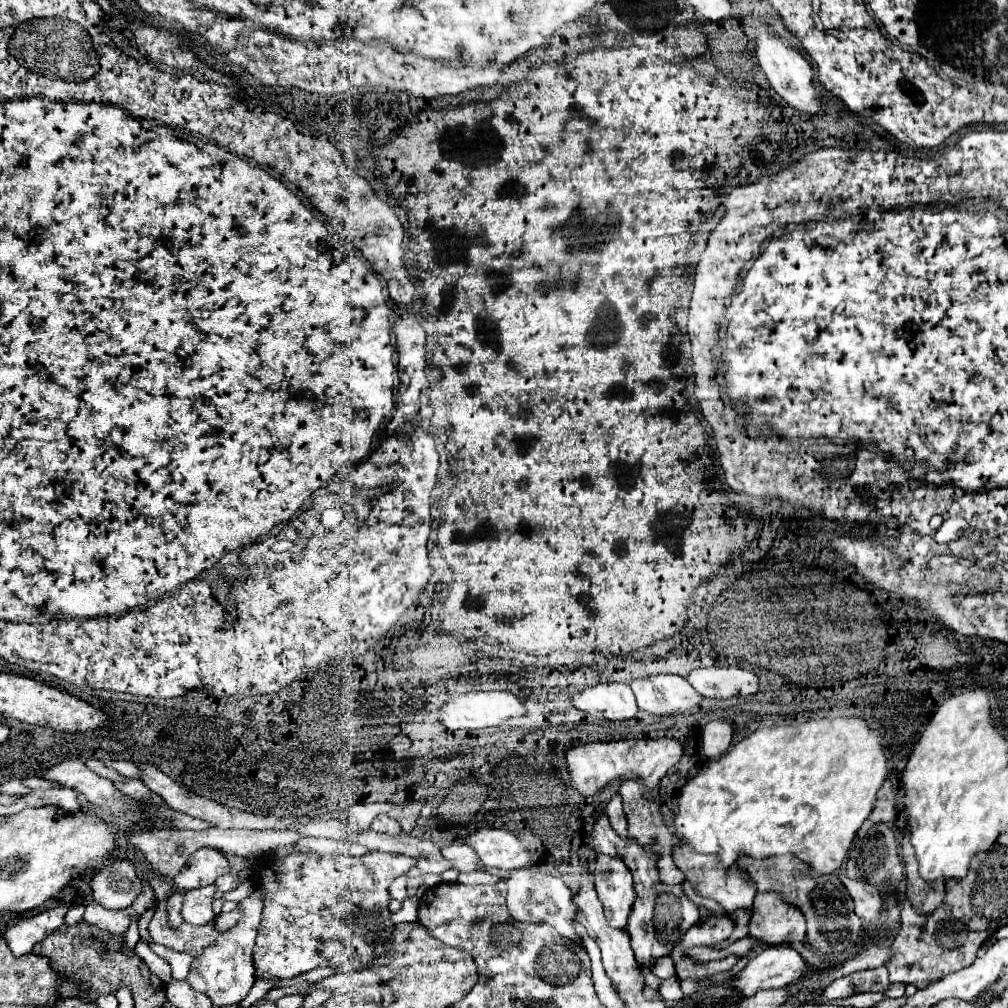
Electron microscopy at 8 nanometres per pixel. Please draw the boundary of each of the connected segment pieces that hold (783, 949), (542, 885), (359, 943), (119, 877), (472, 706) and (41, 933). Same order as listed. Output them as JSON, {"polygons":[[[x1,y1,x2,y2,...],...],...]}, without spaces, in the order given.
{"polygons":[[[770,946,754,956,740,972,736,972,726,984,738,990,740,996,754,996,758,990,784,988,798,980,806,964,798,950,788,946]],[[532,868,530,870,512,870,510,874,512,874,510,880,506,880,508,882,506,904,508,904,510,916,518,922,530,922,530,924,546,922,562,938,568,938,582,946,582,938,578,936,578,932,572,926,572,922,576,918,576,910,578,910,578,906,572,902,572,896,574,896,572,890,560,878,532,870]],[[310,850,306,852,290,852,286,854,284,858,264,858,268,854,262,854,254,868,248,870,248,880,254,882,254,886,260,890,260,898,264,902,264,908,262,908,262,922,258,926,258,936,256,936,256,944,254,944,254,968,256,968,256,976,264,976,264,978,294,978,298,974,304,974,308,970,314,970,314,968,320,968,320,966,328,966,328,968,336,968,338,972,360,972,360,970,366,970,370,966,370,962,374,958,380,958,388,952,388,944,392,942,392,932,394,932,394,924,390,920,390,910,388,910,388,904,390,904,390,894,388,894,388,886,392,884,392,880,396,880,400,874,408,872,412,866,416,866,416,860,410,858,410,856,402,856,402,854,386,854,386,852,368,852,364,856,350,856,350,854,340,854,340,856,326,856,326,854,314,854]],[[114,858,114,862,92,874,90,886,94,902,110,910,124,910,140,894,142,882,128,860]],[[466,692,460,696,452,696,440,710,442,724,448,726,450,730,482,730,482,728,494,728,502,726,508,718,514,716,526,716,526,708,522,702,512,694,512,692]],[[56,906,50,910,44,910,36,916,30,916,16,926,6,930,6,944,12,950,14,956,22,956,32,952,34,944,42,942,48,934,52,934,56,928,64,924,68,908,66,906]]]}

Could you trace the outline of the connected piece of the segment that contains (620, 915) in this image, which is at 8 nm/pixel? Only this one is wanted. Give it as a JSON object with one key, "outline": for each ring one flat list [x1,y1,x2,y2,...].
{"outline":[[610,856,596,858,596,892,604,906,606,920,612,928,626,930,628,914,634,904,634,884,632,874,622,860]]}

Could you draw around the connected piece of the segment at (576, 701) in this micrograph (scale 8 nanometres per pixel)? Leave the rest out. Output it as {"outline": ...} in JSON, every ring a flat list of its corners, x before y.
{"outline":[[596,684,570,696,570,702,592,716,606,720,630,720,640,710,628,684]]}

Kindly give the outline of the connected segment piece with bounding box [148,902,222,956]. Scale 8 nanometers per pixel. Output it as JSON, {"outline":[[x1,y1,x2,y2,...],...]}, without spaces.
{"outline":[[160,902,156,906,156,912,150,920,148,930,150,930,150,936,154,942,164,944,164,946,174,948,174,950,186,950,192,956,200,954,208,944,214,944,218,934,222,934,214,928,214,920,210,924,204,924,204,926,182,924,176,930,168,928,166,926,166,902]]}

